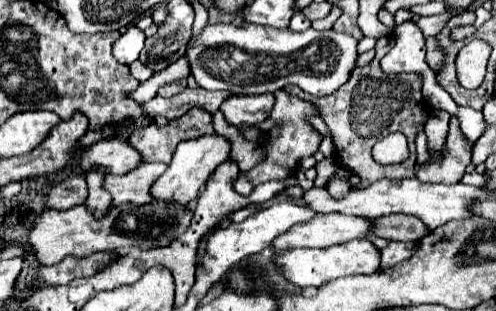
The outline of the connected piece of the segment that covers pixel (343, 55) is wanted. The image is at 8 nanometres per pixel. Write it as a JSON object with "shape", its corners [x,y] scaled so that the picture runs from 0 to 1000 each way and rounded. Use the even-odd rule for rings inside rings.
{"shape":[[[417,77],[401,116],[385,116],[373,167],[385,238],[413,289],[466,289],[470,302],[534,302],[558,296],[579,270],[599,270],[631,309],[659,309],[700,264],[716,186],[720,129],[675,96],[643,103],[623,90],[615,103],[558,96],[538,84],[474,84],[474,77]],[[417,154],[438,167],[413,174]]]}

